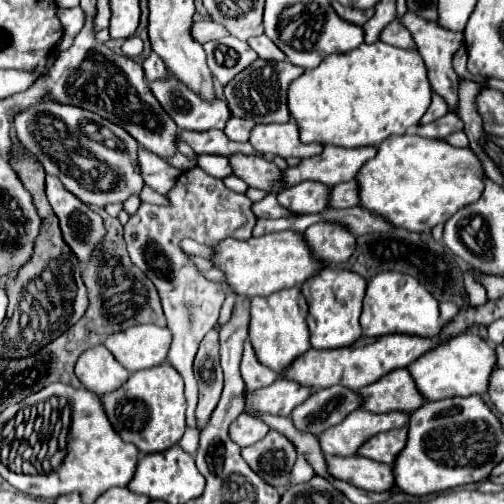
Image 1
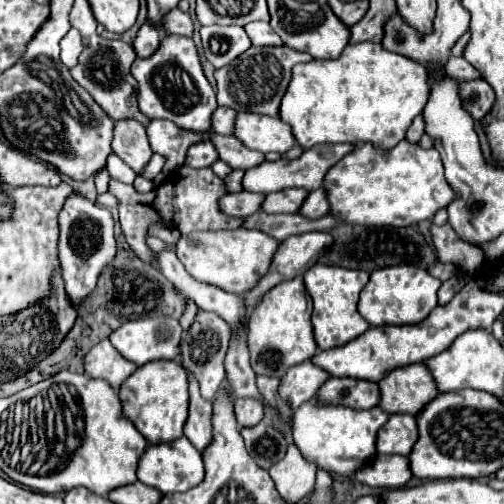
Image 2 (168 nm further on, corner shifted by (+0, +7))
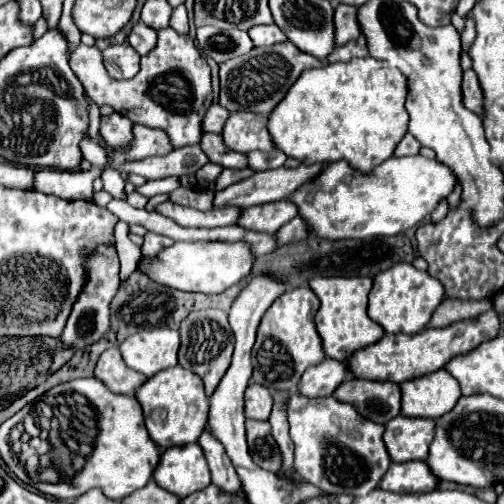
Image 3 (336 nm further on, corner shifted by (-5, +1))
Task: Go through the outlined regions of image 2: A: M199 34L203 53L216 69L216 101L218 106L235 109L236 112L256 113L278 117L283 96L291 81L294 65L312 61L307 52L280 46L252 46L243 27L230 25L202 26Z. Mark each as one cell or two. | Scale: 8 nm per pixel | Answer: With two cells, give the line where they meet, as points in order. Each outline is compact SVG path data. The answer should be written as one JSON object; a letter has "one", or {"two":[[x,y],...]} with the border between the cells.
{"A":{"two":[[251,46],[233,60],[216,70]]}}

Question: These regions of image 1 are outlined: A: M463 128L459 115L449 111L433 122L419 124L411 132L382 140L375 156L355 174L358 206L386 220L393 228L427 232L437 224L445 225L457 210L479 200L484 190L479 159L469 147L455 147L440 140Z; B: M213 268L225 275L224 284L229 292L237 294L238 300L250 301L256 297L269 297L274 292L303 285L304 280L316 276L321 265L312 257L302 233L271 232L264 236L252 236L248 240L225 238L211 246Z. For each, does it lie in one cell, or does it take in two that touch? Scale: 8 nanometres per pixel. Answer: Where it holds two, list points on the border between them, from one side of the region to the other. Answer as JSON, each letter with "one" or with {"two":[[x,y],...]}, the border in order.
{"A":{"two":[[412,131],[422,137],[439,139]]},"B":"one"}

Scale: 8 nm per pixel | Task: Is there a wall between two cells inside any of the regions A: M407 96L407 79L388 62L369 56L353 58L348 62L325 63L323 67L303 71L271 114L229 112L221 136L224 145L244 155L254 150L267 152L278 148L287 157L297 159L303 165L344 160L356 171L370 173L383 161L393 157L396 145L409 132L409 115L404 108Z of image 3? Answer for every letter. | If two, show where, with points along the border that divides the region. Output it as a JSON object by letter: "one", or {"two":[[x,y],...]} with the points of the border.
{"A":{"two":[[267,116],[266,128],[276,147]]}}

